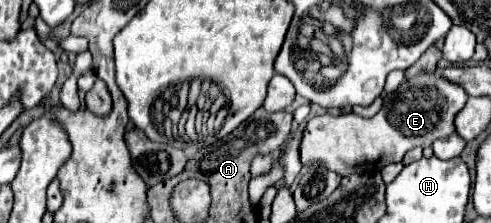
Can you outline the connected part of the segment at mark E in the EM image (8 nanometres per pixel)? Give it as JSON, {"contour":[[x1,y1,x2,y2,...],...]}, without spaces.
{"contour":[[439,74,415,76,405,80,395,92,387,94,381,110,373,118,361,118,353,112,311,118,299,144,301,164,319,164,341,176,349,176,353,172,377,172,391,162,401,162,403,154,411,148,427,148,433,140,453,134,453,118,465,102,465,90,453,82,447,82]]}

